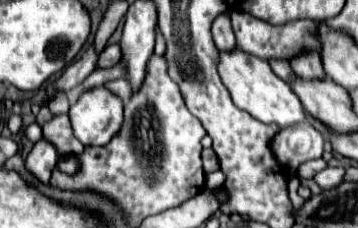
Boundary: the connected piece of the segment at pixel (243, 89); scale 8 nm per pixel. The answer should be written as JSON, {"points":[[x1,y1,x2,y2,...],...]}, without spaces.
{"points":[[235,49,235,53,219,53,219,73,223,83,227,85,231,99,249,115,263,123,275,123,279,129,293,127,297,123,307,121,307,113,299,101,299,97,293,93,293,89,281,81,273,71,271,65,261,61,259,57,249,57,247,53,241,53]]}

